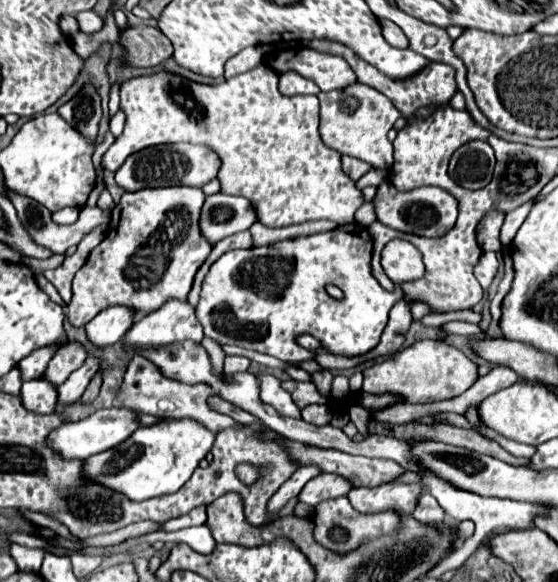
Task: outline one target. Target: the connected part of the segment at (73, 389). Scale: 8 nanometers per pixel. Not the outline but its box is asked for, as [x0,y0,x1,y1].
[58,355,100,407]

